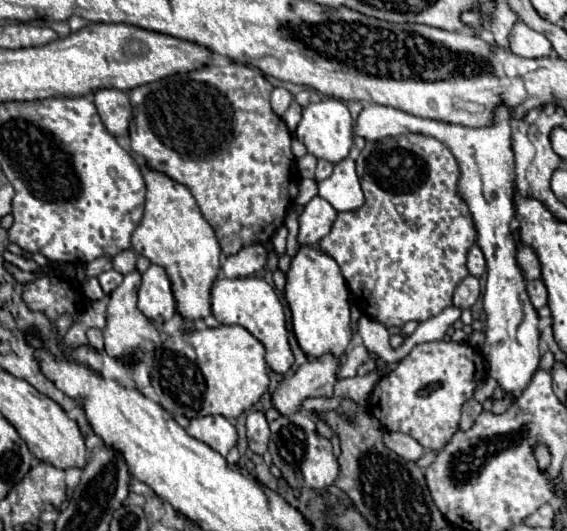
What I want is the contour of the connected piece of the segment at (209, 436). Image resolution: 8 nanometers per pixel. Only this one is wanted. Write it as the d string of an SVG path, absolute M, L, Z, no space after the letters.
M201 416L201 418L193 418L187 434L205 442L207 446L211 446L215 452L219 452L221 456L227 456L227 452L237 446L237 428L225 418L225 416Z

